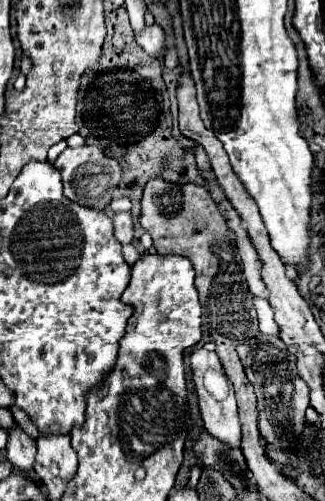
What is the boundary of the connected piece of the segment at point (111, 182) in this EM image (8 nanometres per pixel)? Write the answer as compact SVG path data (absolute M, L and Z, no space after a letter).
M83 145L83 147L67 147L55 161L55 167L59 169L63 177L65 197L73 203L79 203L83 207L93 209L105 209L109 201L113 199L113 191L121 181L121 165L117 159L107 157L97 145Z

